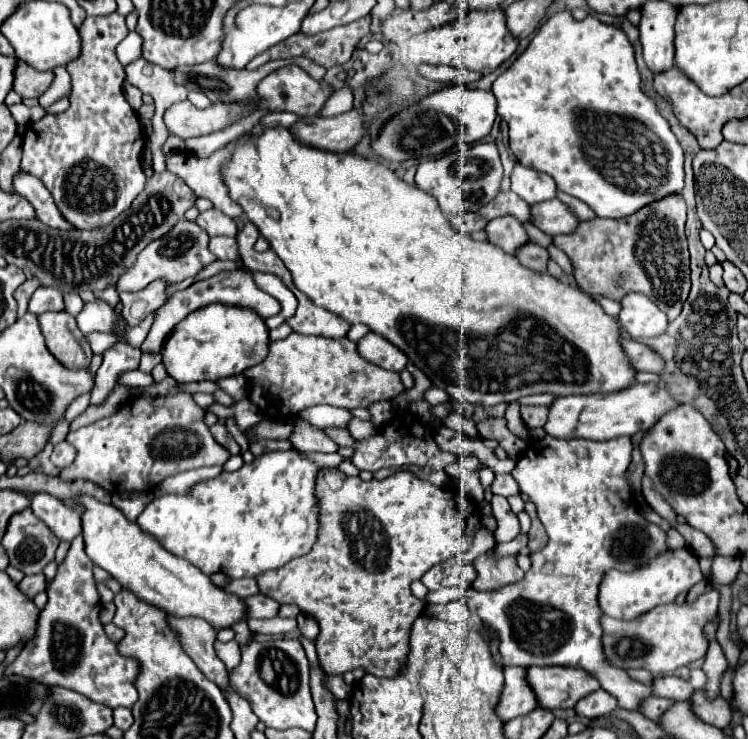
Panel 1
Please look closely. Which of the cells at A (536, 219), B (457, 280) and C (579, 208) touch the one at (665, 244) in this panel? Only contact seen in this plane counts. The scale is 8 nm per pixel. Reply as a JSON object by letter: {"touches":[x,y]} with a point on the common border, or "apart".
{"A":{"touches":[568,233]},"B":{"touches":[587,293]},"C":{"touches":[587,219]}}

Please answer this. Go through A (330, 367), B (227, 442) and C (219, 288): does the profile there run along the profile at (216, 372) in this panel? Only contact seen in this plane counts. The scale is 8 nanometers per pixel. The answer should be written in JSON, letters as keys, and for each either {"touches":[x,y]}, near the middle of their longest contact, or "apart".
{"A":{"touches":[261,361]},"B":"apart","C":{"touches":[207,305]}}

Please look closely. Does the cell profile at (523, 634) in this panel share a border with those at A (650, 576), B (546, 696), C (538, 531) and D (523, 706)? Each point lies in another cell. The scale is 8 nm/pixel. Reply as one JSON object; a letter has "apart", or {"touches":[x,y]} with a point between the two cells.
{"A":{"touches":[622,570]},"B":{"touches":[570,666]},"C":{"touches":[542,525]},"D":{"touches":[516,665]}}

